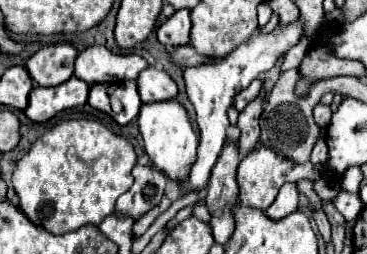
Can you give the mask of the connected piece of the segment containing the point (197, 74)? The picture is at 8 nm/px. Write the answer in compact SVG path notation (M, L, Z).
M293 21L289 25L277 25L273 31L269 33L253 33L253 37L239 45L237 49L233 49L227 57L221 57L221 61L207 61L203 65L197 67L185 67L183 69L183 79L185 79L185 87L187 87L187 95L189 101L193 103L195 111L197 111L197 125L201 129L201 141L199 141L199 149L197 149L197 161L193 163L189 181L185 185L181 185L183 191L191 191L191 189L199 189L201 193L205 193L209 177L211 177L211 169L217 163L217 157L225 145L225 131L229 127L229 119L227 119L227 107L231 107L233 97L247 89L249 83L257 77L261 77L265 71L269 71L271 67L275 67L275 63L293 47L301 41L303 37L303 21Z

